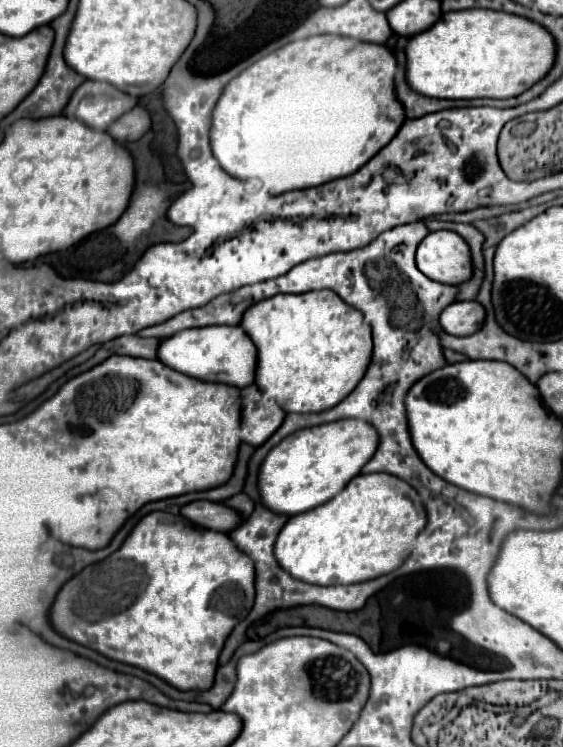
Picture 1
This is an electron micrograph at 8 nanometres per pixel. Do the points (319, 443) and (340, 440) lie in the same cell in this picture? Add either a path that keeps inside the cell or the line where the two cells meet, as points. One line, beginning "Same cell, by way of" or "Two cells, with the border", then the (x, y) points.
Same cell, by way of (330, 441)

